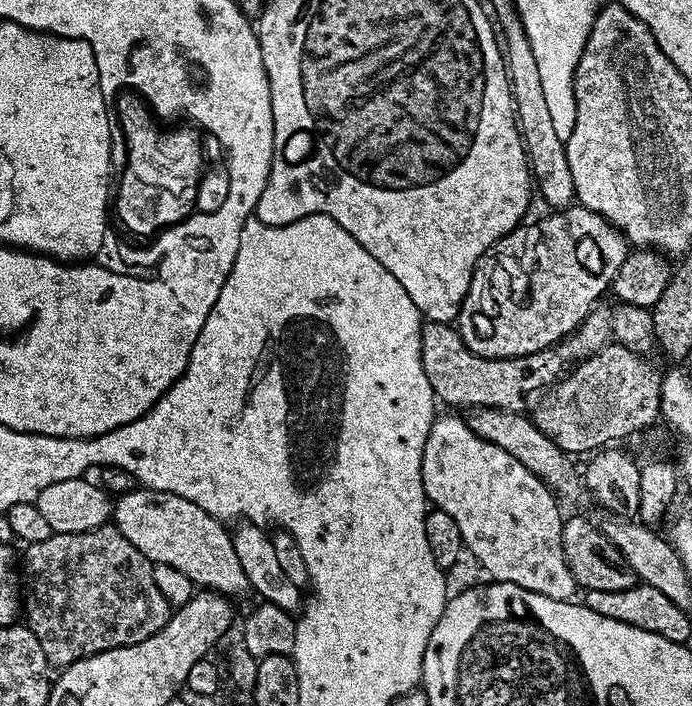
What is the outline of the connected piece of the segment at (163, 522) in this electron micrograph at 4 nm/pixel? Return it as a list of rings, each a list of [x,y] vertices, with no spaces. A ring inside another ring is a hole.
[[[137,486],[133,492],[115,497],[114,526],[124,535],[126,542],[130,542],[130,546],[135,546],[142,554],[146,554],[146,558],[152,561],[153,565],[173,567],[201,589],[219,592],[220,595],[229,598],[237,598],[236,596],[242,595],[244,591],[249,591],[246,571],[242,570],[242,563],[234,552],[232,532],[221,521],[206,514],[202,506],[190,502],[190,498],[178,498],[178,494]]]

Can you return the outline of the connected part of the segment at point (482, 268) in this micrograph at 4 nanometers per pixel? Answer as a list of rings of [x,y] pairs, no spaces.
[[[573,206],[563,211],[553,211],[548,215],[552,216],[544,216],[535,224],[521,223],[520,227],[503,236],[497,244],[489,248],[488,254],[478,261],[475,270],[472,271],[470,286],[466,290],[466,298],[462,302],[460,313],[456,315],[454,327],[460,333],[462,342],[468,349],[482,358],[514,358],[541,352],[544,348],[551,348],[552,345],[559,344],[561,340],[571,336],[580,327],[581,322],[599,305],[596,303],[599,302],[600,295],[611,289],[612,281],[616,279],[622,262],[626,262],[630,251],[628,239],[625,238],[624,233],[618,231],[613,224],[609,224],[608,220],[602,218],[598,213],[590,211],[589,208]]]

